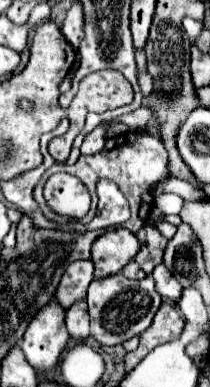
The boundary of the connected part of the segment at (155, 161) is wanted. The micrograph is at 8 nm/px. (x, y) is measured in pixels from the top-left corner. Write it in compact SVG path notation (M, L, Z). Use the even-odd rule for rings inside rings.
M134 131L134 133L124 133L124 135L118 135L118 137L112 137L112 139L106 141L106 145L104 145L104 149L100 153L96 153L96 155L80 155L80 159L74 163L74 167L52 165L34 188L33 197L42 209L42 212L48 219L57 224L65 223L66 218L52 211L43 197L44 185L50 175L54 175L56 171L70 171L76 177L80 177L80 181L88 187L92 201L89 212L81 219L82 224L89 223L94 218L97 210L96 181L102 179L102 177L108 177L108 179L116 181L120 185L120 189L124 191L124 195L128 197L128 201L130 201L132 217L130 217L130 221L126 221L126 229L130 229L132 233L136 233L148 221L146 213L154 205L154 195L152 195L154 187L162 179L170 177L170 171L168 171L168 151L166 151L166 147L164 147L164 143L160 139L148 135L146 131Z

